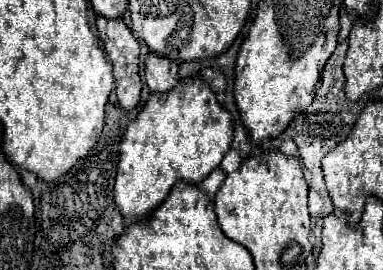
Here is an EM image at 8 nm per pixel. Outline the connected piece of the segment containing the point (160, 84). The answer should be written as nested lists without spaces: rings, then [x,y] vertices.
[[[149,52],[149,56],[145,58],[145,80],[151,92],[169,92],[171,88],[175,88],[175,84],[179,82],[177,68],[177,62]]]

